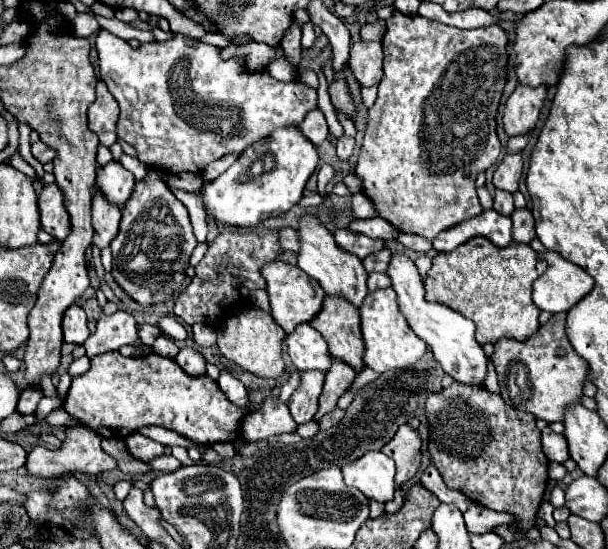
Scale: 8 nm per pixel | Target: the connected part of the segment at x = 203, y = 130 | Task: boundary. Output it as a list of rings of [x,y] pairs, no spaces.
[[[101,29],[95,45],[99,53],[99,75],[121,107],[117,123],[119,139],[137,149],[139,161],[163,173],[189,171],[199,175],[211,161],[227,153],[243,153],[245,147],[265,139],[279,127],[297,127],[305,113],[317,107],[317,91],[313,87],[305,83],[281,83],[267,73],[247,73],[241,57],[223,61],[219,47],[199,43],[185,35],[175,35],[165,43],[143,43],[139,49],[133,49],[127,41]]]

